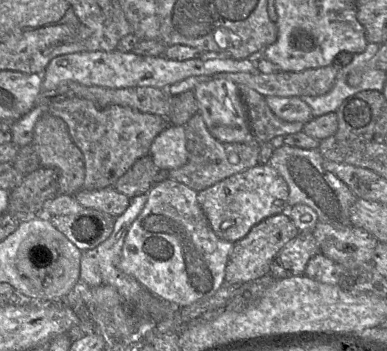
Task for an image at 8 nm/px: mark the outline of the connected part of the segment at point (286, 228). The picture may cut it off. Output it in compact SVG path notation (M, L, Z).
M287 212L270 216L255 225L244 238L234 243L225 270L225 284L240 285L269 275L272 261L277 253L298 233L299 230Z

